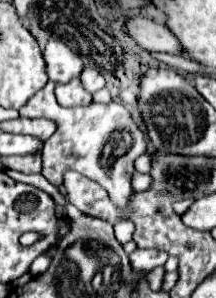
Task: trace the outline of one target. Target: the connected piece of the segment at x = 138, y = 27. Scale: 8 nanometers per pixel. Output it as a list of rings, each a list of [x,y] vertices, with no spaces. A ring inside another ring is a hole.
[[[129,16],[125,20],[125,30],[141,48],[149,52],[181,54],[181,46],[177,38],[171,34],[171,30],[165,24],[157,24],[143,16]]]

